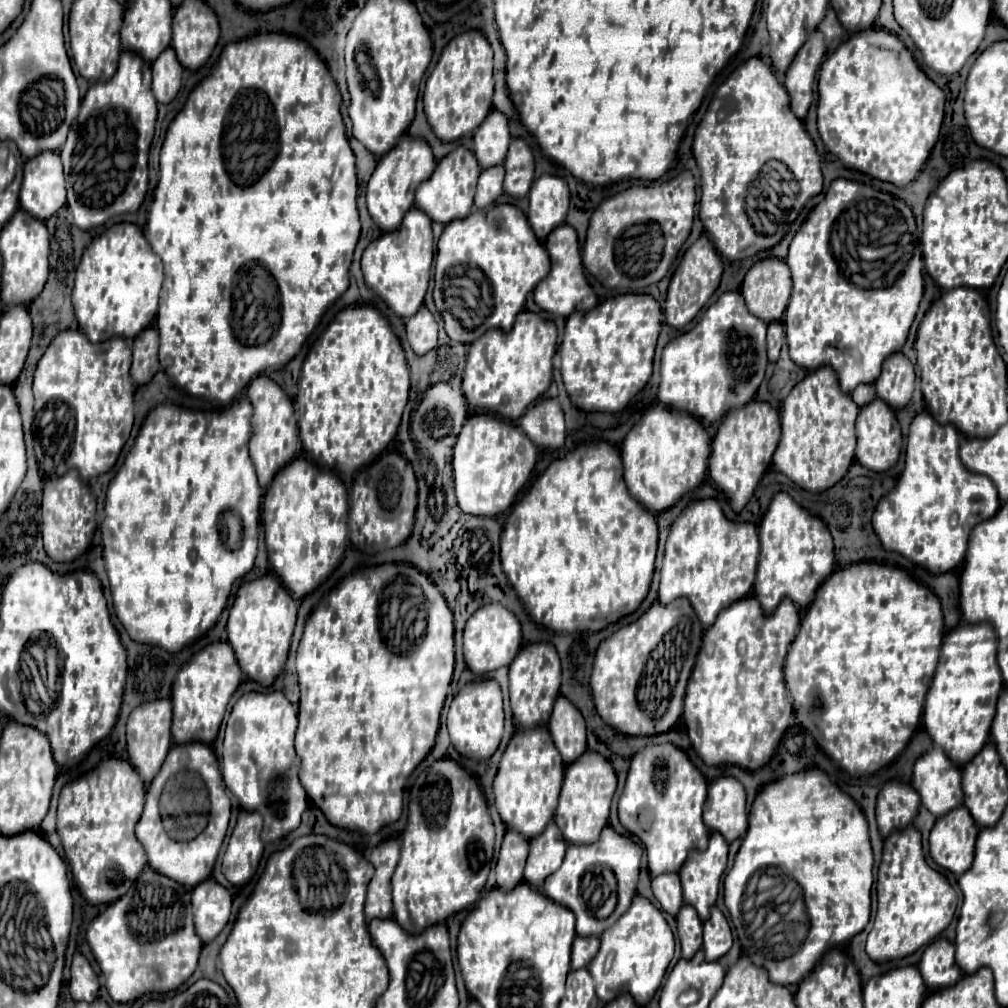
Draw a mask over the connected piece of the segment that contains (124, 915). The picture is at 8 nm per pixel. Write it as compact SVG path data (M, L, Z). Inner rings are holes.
M145 865L129 893L93 919L87 929L87 943L105 975L113 1001L127 1003L145 993L177 989L193 975L203 947L193 927L189 887L181 887Z

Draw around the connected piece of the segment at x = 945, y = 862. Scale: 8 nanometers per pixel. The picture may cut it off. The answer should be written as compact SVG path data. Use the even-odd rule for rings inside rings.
M961 805L949 811L949 815L937 819L931 829L929 853L933 861L943 869L961 875L971 867L977 833L979 827L973 823L967 807Z

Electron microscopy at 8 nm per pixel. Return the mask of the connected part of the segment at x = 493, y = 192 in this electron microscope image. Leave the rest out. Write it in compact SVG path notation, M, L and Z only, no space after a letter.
M495 165L491 169L481 171L481 177L477 183L477 193L475 193L475 207L477 209L491 205L503 193L503 177L505 177L503 165Z

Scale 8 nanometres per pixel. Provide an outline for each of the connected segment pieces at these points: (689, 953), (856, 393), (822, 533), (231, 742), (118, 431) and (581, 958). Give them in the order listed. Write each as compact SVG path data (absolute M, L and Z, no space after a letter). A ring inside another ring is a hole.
M687 903L677 913L677 933L683 947L683 957L691 959L695 951L701 947L701 935L703 935L703 923L697 919L697 911L689 907Z
M861 383L861 385L857 385L857 387L851 391L851 397L853 397L853 401L855 401L859 407L867 405L869 401L875 399L873 383Z
M779 491L773 495L759 525L759 541L761 553L753 595L759 599L763 611L767 615L773 613L783 597L791 597L795 605L807 607L815 597L815 589L833 573L835 565L833 539L823 519L805 511L789 493Z
M249 691L233 705L223 739L223 783L239 799L243 809L261 813L265 825L261 839L275 841L297 829L309 805L299 781L299 759L295 753L297 705L283 691Z
M79 329L61 331L47 347L43 357L37 363L33 377L33 395L35 395L35 453L39 469L45 477L57 477L69 469L77 469L79 475L87 481L99 473L109 471L125 441L129 439L133 427L133 393L135 383L129 379L131 369L131 345L129 343L91 343L87 335Z
M575 937L573 951L571 951L571 969L587 967L591 963L591 959L597 955L597 951L599 951L599 939L597 937L589 937L589 939Z

